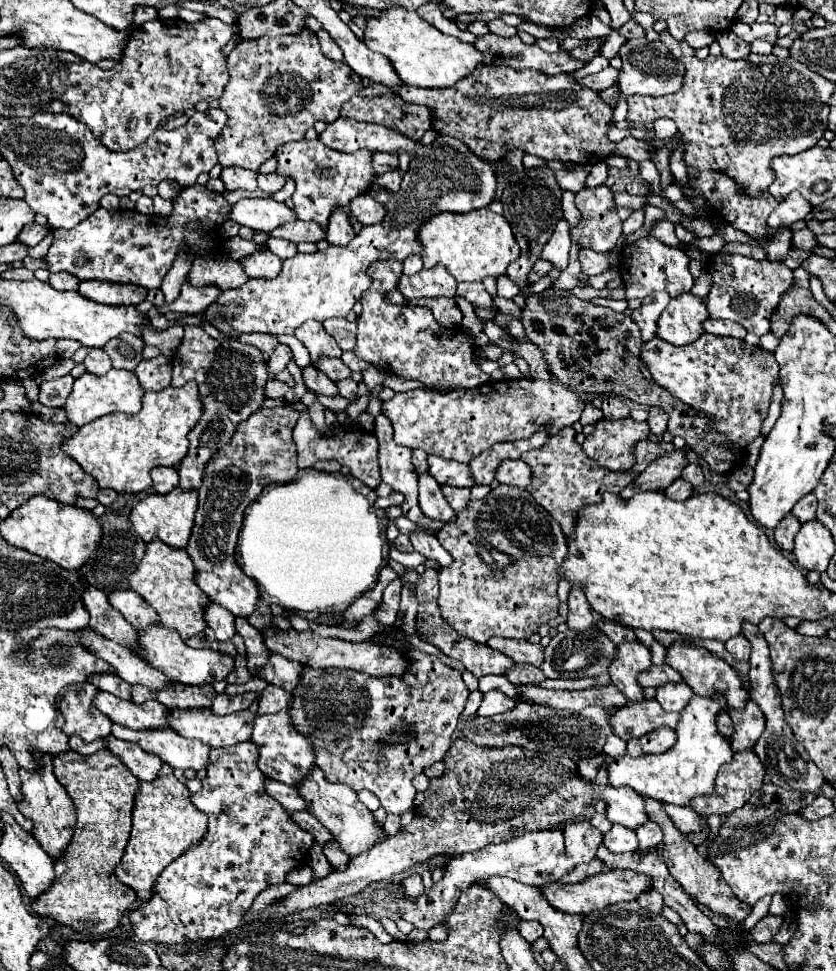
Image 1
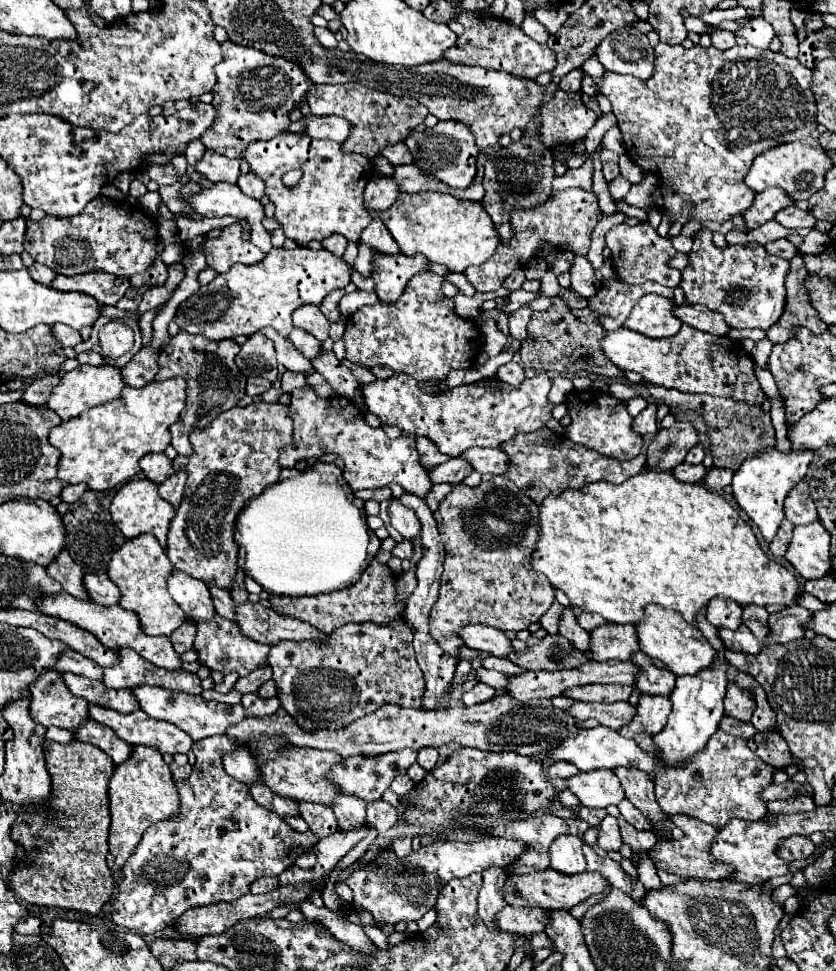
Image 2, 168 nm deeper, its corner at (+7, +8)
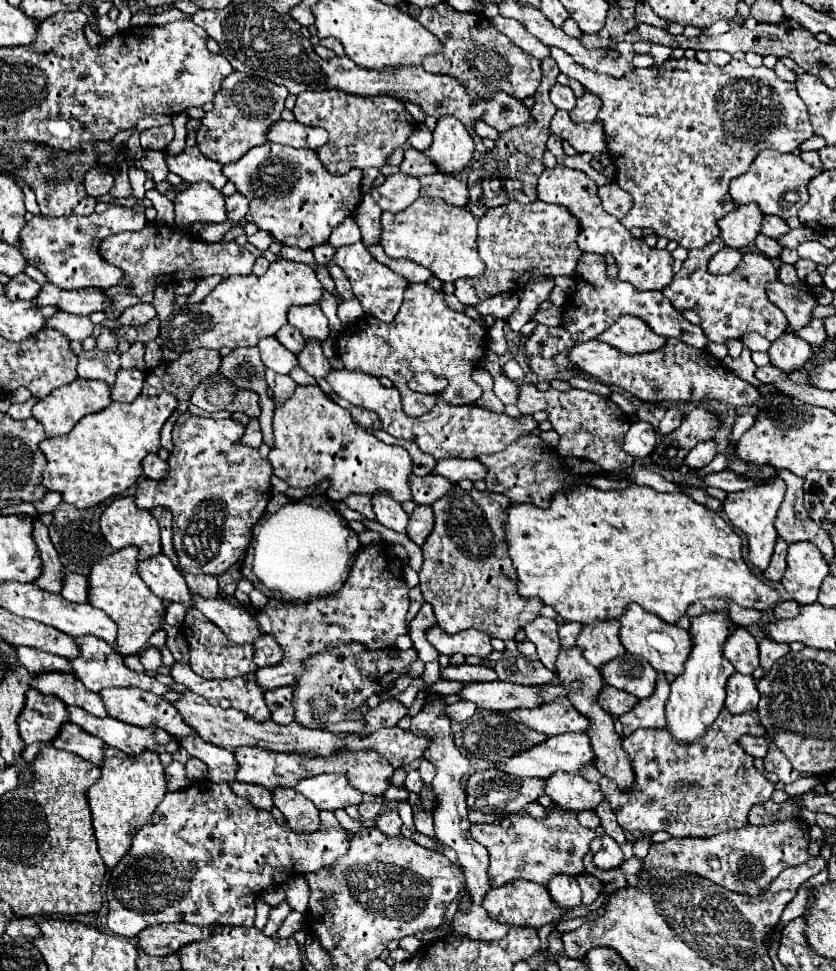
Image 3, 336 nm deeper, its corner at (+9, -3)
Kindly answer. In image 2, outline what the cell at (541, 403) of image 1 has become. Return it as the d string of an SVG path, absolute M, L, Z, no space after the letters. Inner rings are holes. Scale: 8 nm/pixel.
M402 372L388 380L374 380L362 386L362 396L372 414L382 422L398 426L414 436L430 438L438 450L450 458L460 456L472 446L498 448L502 442L514 438L520 432L536 432L552 418L552 404L548 402L550 378L540 374L526 378L518 388L504 384L498 378L480 380L476 384L456 386L446 394L424 394L412 376Z

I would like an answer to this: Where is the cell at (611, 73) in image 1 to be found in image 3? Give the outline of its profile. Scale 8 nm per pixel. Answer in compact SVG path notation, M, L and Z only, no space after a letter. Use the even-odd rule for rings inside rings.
M556 83L556 85L552 87L550 99L552 99L552 103L554 103L558 109L564 109L564 111L572 111L574 105L576 105L576 97L574 97L572 89L566 87L566 85L560 85L560 83Z

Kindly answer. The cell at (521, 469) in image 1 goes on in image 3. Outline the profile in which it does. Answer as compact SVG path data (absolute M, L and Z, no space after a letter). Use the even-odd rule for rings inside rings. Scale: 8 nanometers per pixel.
M442 459L438 461L434 473L458 483L462 479L470 479L470 481L484 479L488 471L478 459Z

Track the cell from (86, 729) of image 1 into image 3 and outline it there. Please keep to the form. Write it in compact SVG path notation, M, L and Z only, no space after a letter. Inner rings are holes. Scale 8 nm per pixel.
M34 687L28 689L26 707L18 719L18 729L26 745L36 741L54 741L66 723L70 723L68 709L58 697L44 695Z

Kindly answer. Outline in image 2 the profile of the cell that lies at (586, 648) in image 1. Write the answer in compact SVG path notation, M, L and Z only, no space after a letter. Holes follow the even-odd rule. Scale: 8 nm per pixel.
M556 634L546 636L536 646L528 648L526 656L516 658L516 652L510 652L508 660L514 660L514 664L524 670L570 670L584 664L588 656L574 650L566 638Z

